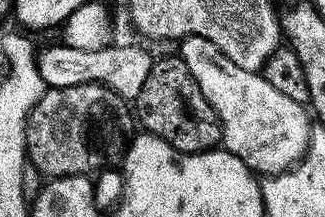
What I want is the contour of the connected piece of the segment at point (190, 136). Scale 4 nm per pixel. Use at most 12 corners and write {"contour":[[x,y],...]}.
{"contour":[[157,57],[134,100],[182,154],[221,145],[220,121],[180,57]]}

